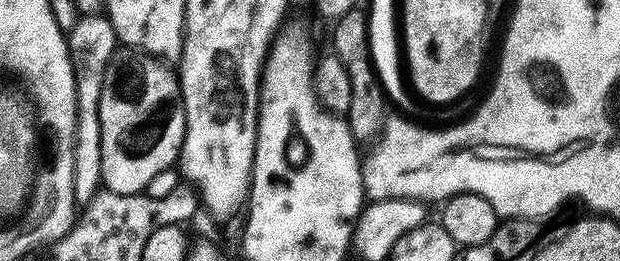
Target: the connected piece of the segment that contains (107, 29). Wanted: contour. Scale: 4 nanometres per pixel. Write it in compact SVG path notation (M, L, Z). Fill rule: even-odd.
M106 16L84 17L66 34L67 50L71 53L71 62L75 68L75 86L77 87L77 107L79 118L75 128L75 158L73 159L73 191L76 202L88 203L100 192L103 180L101 169L101 119L99 104L101 91L106 81L107 68L116 56L117 38L115 28Z

